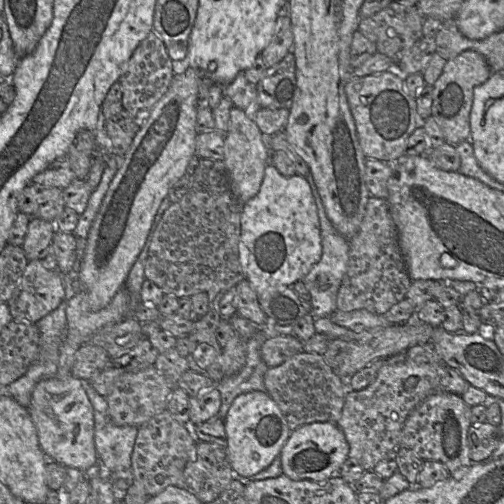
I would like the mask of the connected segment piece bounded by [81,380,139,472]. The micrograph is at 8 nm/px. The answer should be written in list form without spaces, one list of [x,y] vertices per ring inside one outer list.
[[[90,381],[81,382],[94,409],[95,446],[99,462],[111,472],[130,470],[139,428],[114,424],[106,398],[92,387]]]

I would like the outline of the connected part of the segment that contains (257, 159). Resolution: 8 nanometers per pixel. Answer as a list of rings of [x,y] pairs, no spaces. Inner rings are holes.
[[[233,106],[230,110],[228,130],[224,133],[224,163],[234,195],[245,203],[259,192],[266,165],[270,162],[271,150],[266,137],[252,120],[251,114]]]

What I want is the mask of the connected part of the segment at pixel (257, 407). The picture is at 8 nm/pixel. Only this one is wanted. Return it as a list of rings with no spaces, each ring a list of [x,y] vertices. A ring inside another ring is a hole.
[[[263,391],[238,395],[225,418],[227,450],[231,467],[242,477],[250,477],[267,468],[279,457],[291,434],[287,421],[276,402]]]

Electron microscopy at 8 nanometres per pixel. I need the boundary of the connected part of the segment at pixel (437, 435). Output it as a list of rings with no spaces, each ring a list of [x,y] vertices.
[[[440,392],[427,397],[406,418],[399,436],[399,448],[412,450],[422,460],[443,463],[450,474],[471,463],[468,444],[471,407],[457,394]]]

